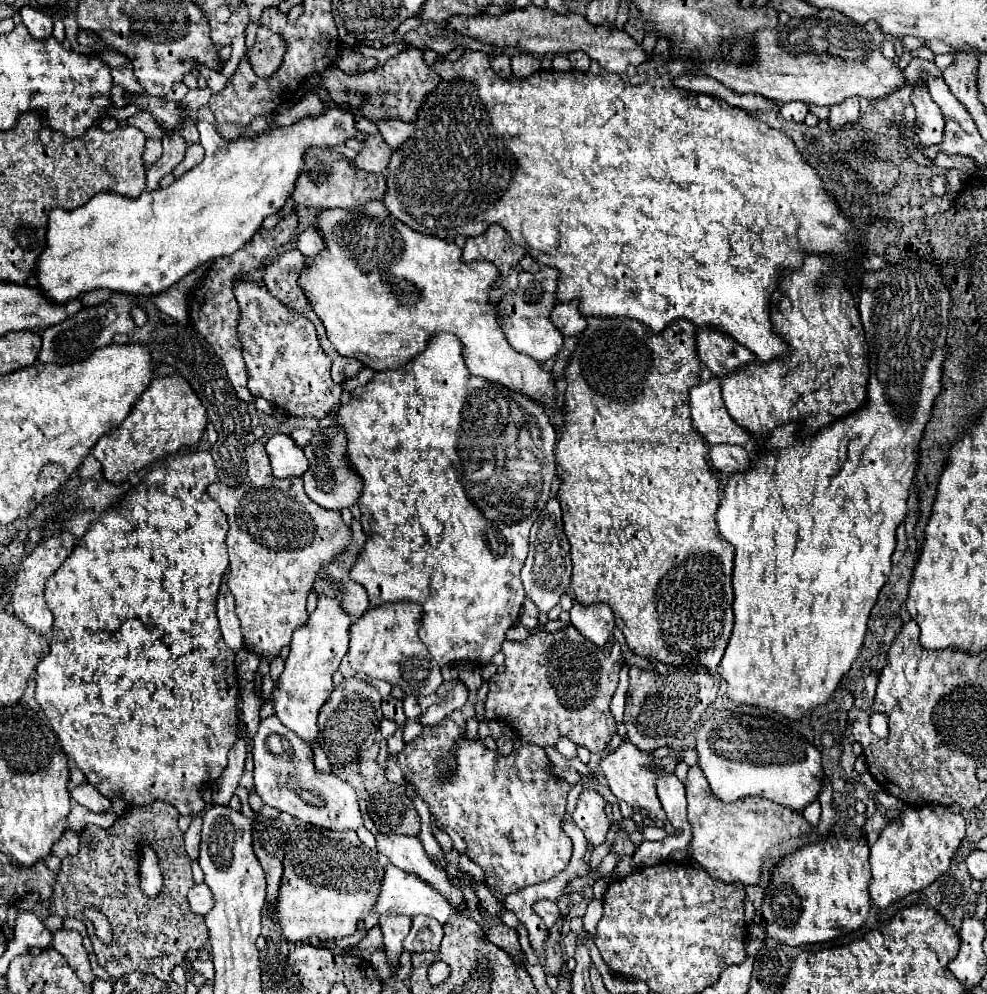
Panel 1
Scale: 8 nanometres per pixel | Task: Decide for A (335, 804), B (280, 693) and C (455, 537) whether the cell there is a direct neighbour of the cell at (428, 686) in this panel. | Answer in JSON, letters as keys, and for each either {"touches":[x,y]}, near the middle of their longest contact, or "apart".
{"A":"apart","B":{"touches":[348,637]},"C":{"touches":[419,625]}}

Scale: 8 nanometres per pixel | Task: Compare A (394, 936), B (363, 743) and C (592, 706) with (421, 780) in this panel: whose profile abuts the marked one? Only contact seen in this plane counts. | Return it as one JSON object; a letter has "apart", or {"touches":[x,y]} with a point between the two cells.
{"A":"apart","B":"apart","C":{"touches":[531,743]}}

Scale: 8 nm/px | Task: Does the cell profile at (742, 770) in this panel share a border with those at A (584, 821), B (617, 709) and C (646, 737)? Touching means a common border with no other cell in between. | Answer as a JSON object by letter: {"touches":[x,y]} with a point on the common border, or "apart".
{"A":"apart","B":"apart","C":{"touches":[699,725]}}

